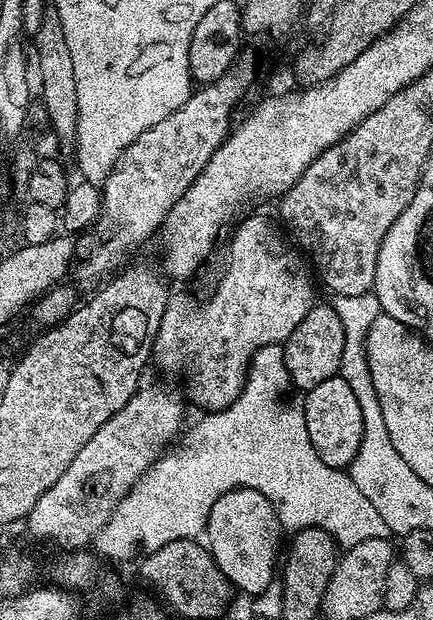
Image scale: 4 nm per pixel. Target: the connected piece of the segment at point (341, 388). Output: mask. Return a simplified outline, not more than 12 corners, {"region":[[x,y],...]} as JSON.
{"region":[[342,375],[306,390],[309,439],[322,462],[354,466],[361,406]]}

